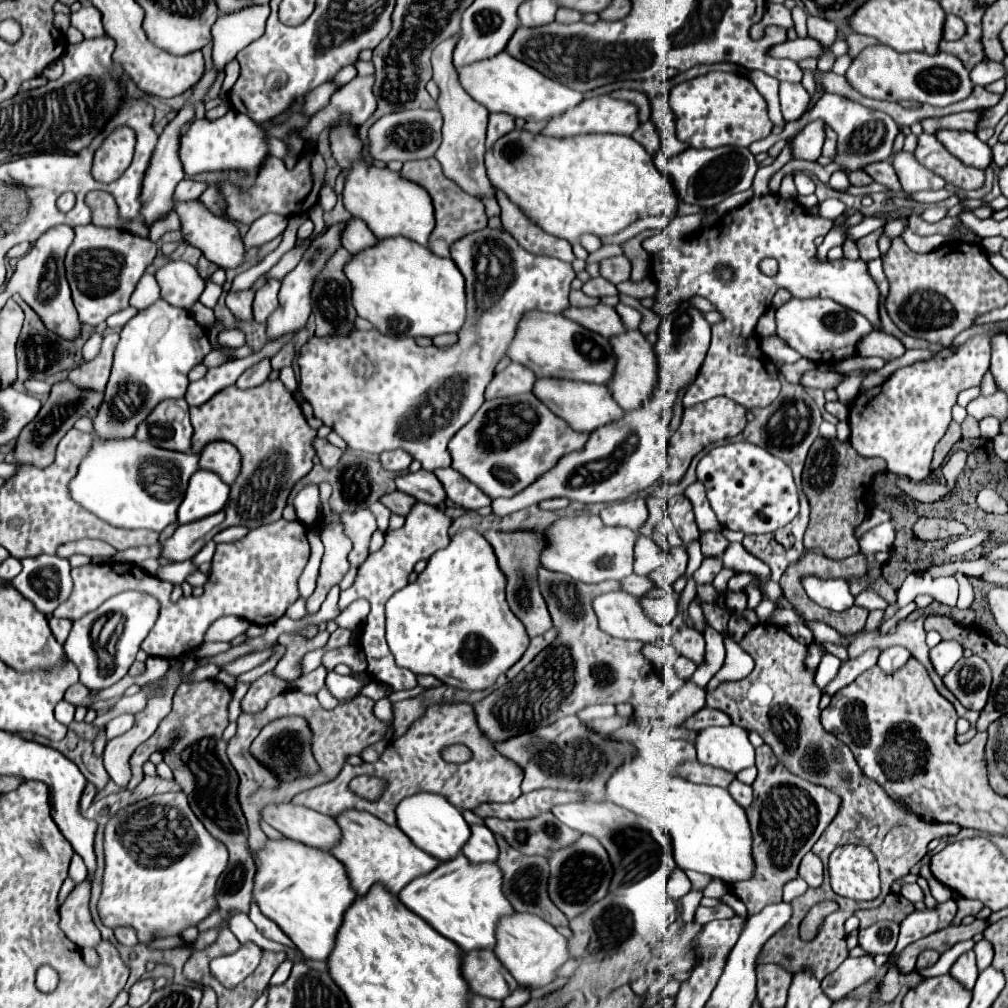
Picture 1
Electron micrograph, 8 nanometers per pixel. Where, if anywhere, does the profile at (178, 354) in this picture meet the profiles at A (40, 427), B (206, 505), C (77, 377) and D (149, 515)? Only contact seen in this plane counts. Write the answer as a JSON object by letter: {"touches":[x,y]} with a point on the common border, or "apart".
{"A":{"touches":[101,404]},"B":"apart","C":{"touches":[113,359]},"D":{"touches":[112,437]}}

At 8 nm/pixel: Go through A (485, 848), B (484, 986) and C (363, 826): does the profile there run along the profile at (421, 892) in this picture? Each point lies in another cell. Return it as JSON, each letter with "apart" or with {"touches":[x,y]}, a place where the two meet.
{"A":{"touches":[476,865]},"B":{"touches":[479,949]},"C":{"touches":[418,877]}}

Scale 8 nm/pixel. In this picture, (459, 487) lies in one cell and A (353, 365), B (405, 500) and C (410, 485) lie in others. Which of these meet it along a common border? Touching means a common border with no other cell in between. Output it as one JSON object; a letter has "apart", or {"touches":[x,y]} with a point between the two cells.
{"A":{"touches":[442,469]},"B":"apart","C":{"touches":[441,483]}}

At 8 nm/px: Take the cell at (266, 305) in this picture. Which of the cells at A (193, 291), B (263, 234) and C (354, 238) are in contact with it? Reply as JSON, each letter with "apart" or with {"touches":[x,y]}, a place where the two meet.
{"A":"apart","B":"apart","C":"apart"}

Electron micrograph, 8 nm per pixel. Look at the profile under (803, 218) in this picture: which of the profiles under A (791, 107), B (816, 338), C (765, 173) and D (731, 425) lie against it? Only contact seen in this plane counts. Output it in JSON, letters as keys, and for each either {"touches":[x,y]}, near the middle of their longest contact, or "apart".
{"A":"apart","B":{"touches":[839,304]},"C":{"touches":[762,195]},"D":{"touches":[718,397]}}

